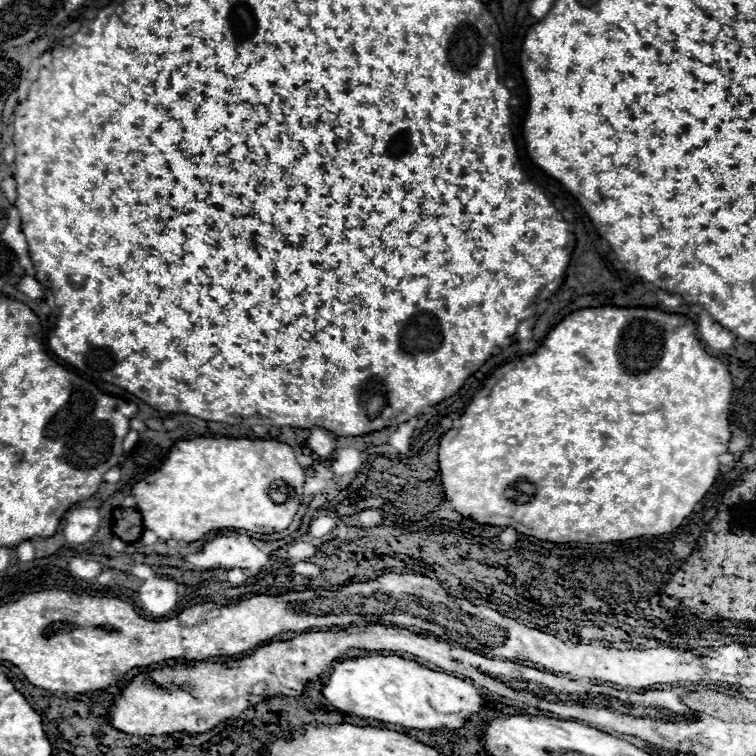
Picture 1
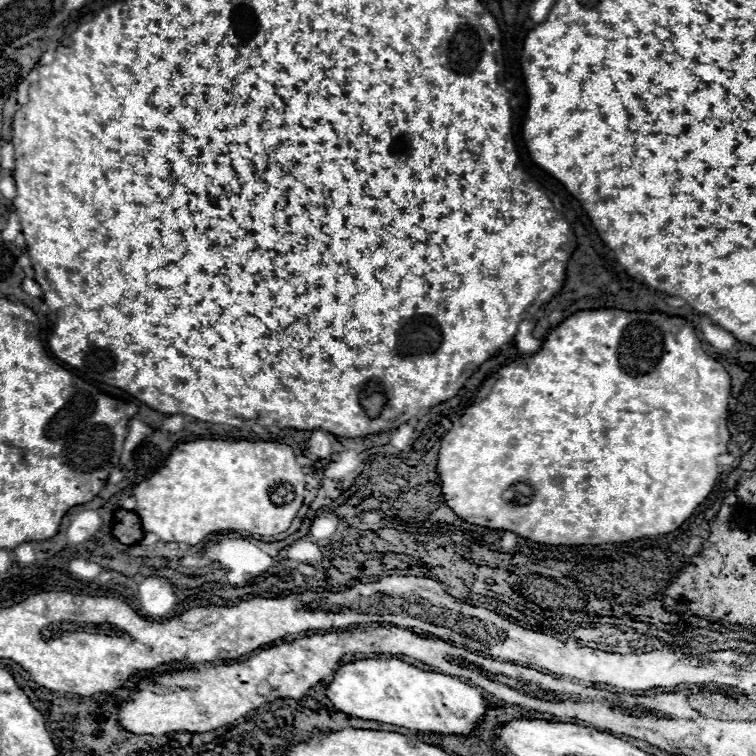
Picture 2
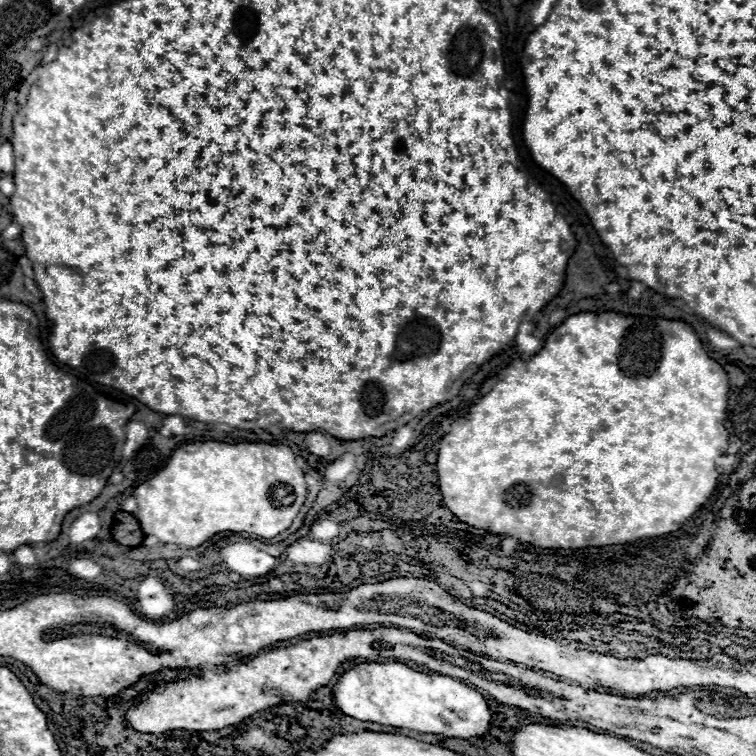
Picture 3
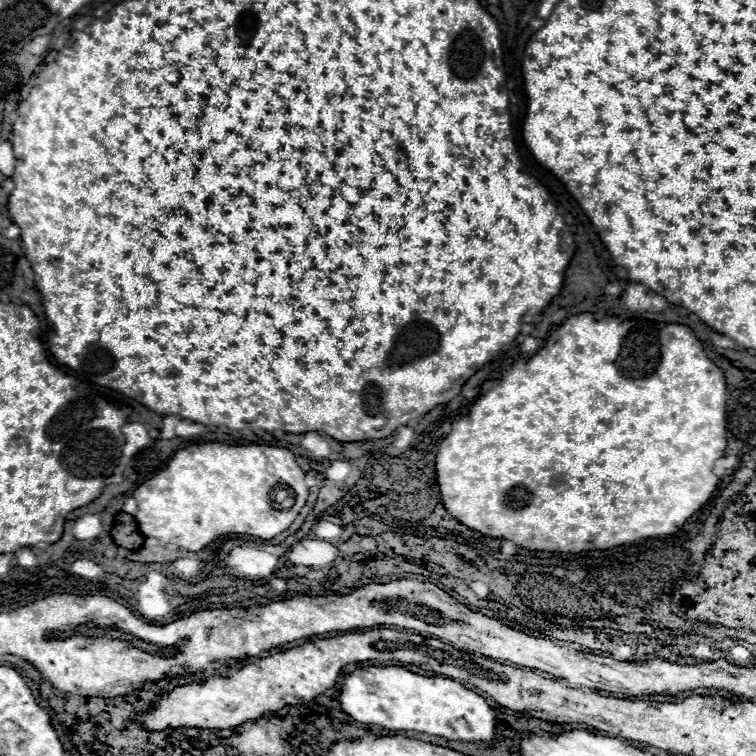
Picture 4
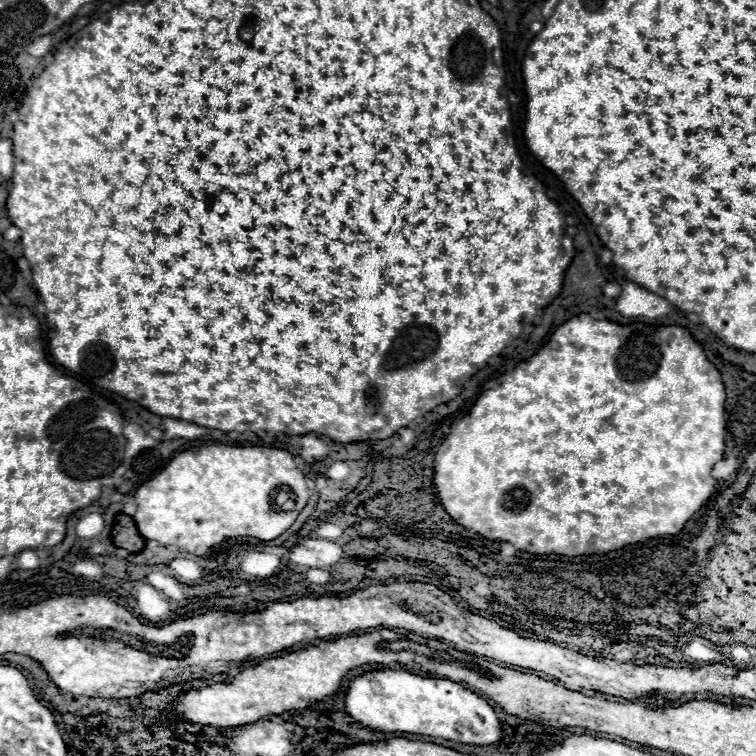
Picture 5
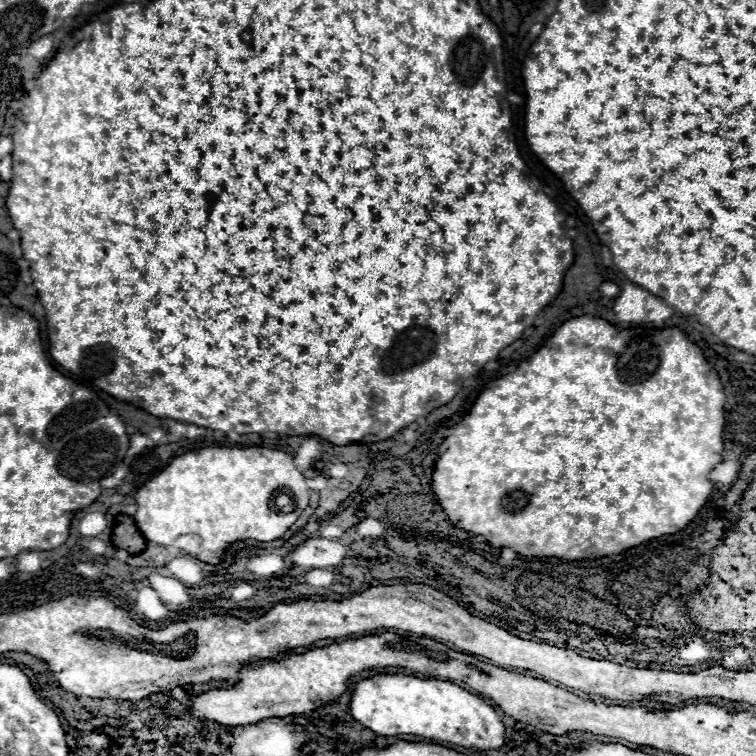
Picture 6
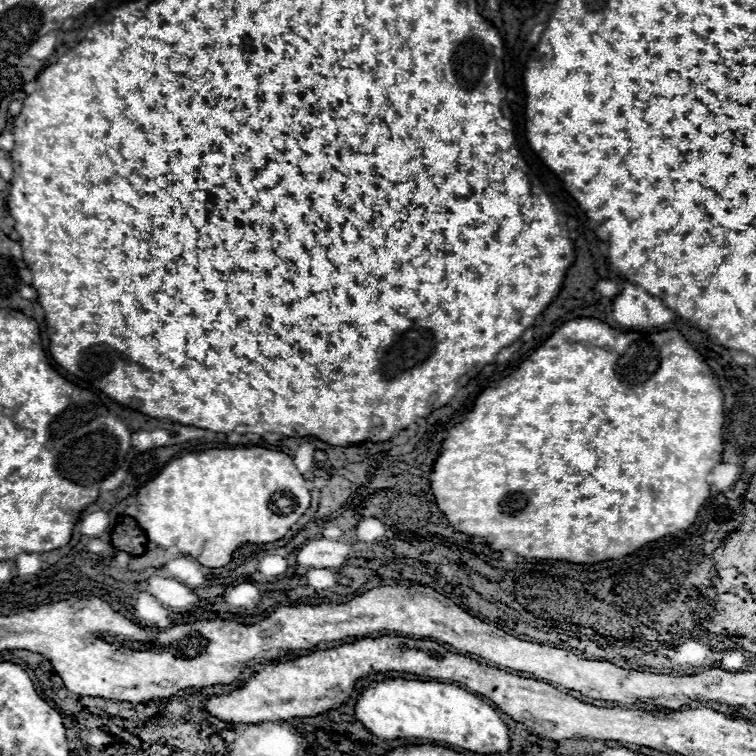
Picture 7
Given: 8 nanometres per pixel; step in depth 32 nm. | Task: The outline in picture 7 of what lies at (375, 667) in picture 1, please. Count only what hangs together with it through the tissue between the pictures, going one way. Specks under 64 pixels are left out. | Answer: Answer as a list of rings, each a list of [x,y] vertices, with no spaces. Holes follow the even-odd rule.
[[[376,680],[368,684],[356,702],[356,718],[380,740],[432,740],[448,742],[476,754],[506,754],[510,750],[508,726],[500,714],[470,692],[440,682]]]

